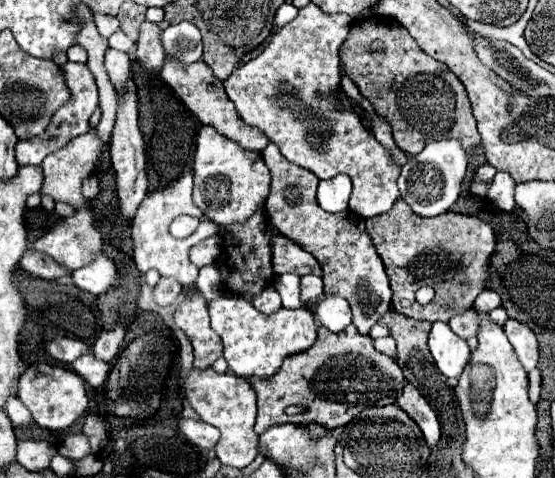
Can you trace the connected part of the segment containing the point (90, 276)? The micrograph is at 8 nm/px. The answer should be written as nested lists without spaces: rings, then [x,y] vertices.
[[[98,256],[92,264],[80,268],[80,270],[74,270],[72,280],[78,288],[82,288],[94,296],[100,296],[100,294],[116,288],[120,276],[118,276],[116,264],[110,258]]]

